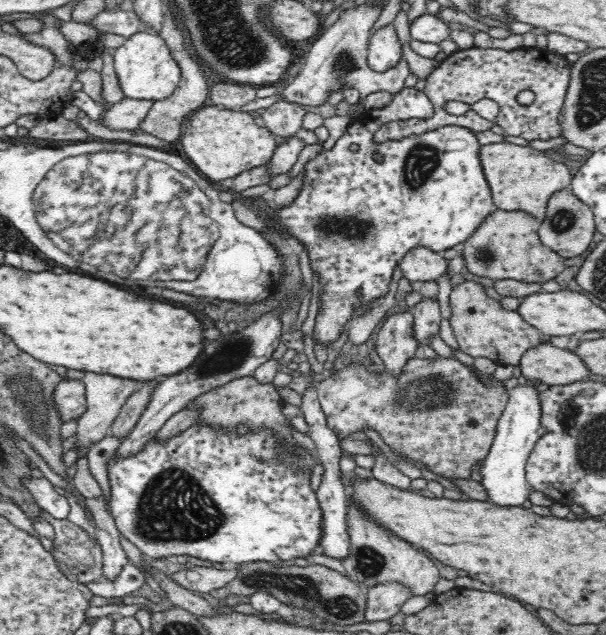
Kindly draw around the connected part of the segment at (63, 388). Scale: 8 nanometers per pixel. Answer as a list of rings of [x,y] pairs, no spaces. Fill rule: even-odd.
[[[62,380],[54,392],[53,400],[56,401],[56,409],[62,421],[79,419],[87,408],[85,385],[80,380]]]

